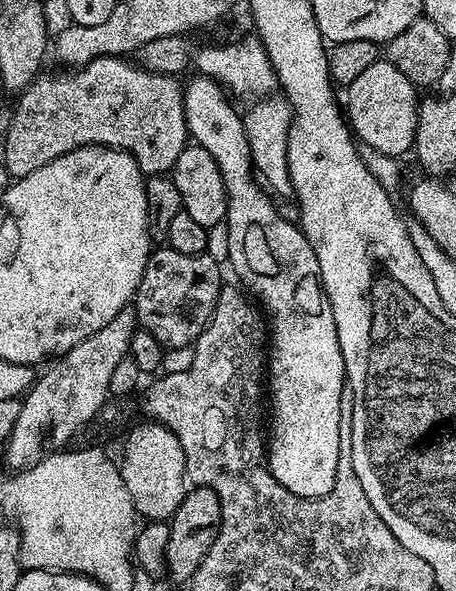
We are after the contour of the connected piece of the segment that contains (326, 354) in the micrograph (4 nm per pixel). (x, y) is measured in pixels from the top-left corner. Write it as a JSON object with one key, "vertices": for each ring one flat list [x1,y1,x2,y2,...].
{"vertices":[[194,76,189,85,187,81,184,86,185,118,190,138,203,147,203,151,208,151,215,163,219,163,219,175,223,175,223,187,227,191,224,220,229,244,227,265,233,268,234,275,238,277,236,280,260,302,263,309,265,304,264,312,271,330,271,344,267,349,267,397,273,400,273,422,267,425,269,470,283,487,287,487,287,491,297,497,325,497,331,487,335,487,337,469,343,463,341,392,346,392,347,378,339,335,335,331,335,315,331,311,329,296,321,285,319,259,315,259,315,251,311,251,311,243,307,243,305,232,294,222,292,225,287,218,277,214,273,206,274,198,255,180,245,123,242,114,237,114,226,90,210,77]]}

